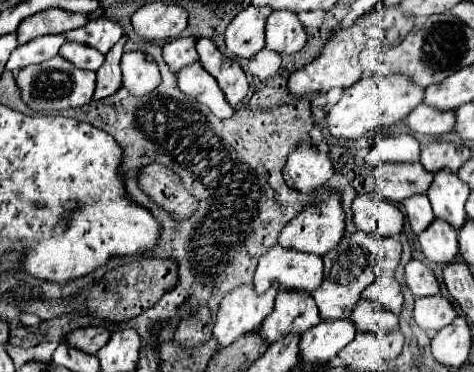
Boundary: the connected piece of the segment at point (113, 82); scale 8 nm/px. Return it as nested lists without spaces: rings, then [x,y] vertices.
[[[125,37],[105,55],[105,63],[97,71],[97,87],[95,87],[95,93],[93,93],[95,101],[117,93],[117,89],[121,87],[119,61],[121,61],[121,55],[123,55],[123,43],[125,43]]]

